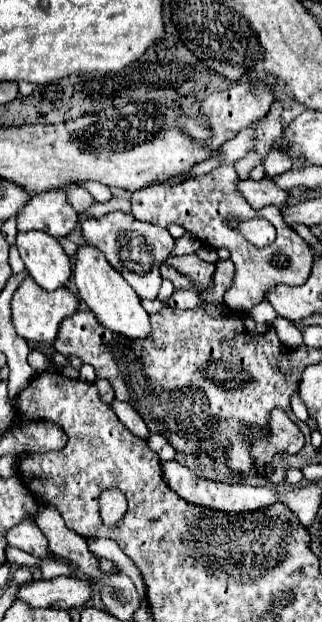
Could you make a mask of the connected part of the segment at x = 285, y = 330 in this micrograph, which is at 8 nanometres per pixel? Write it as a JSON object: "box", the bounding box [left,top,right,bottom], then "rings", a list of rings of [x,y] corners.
{"box":[273,316,303,348],"rings":[[[279,316],[279,318],[273,322],[273,326],[275,326],[275,330],[277,330],[279,340],[281,340],[287,348],[297,348],[297,346],[303,344],[301,330],[299,330],[297,326],[293,326],[289,320],[285,320],[285,318]]]}

